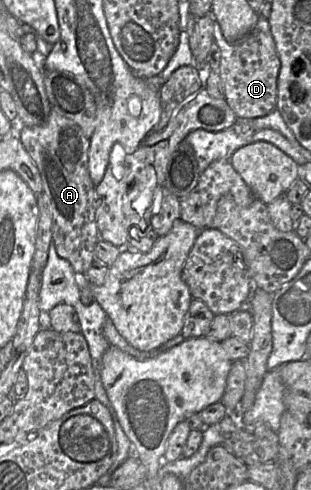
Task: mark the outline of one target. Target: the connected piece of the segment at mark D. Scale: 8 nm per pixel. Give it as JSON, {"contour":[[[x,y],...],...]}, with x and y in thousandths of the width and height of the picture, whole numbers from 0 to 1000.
{"contour":[[[836,33],[820,55],[752,88],[727,84],[704,47],[691,43],[688,80],[711,102],[704,153],[720,176],[723,202],[759,237],[817,243],[884,224],[904,129],[862,39]]]}

